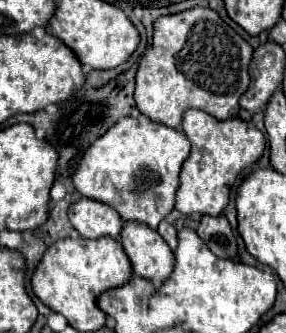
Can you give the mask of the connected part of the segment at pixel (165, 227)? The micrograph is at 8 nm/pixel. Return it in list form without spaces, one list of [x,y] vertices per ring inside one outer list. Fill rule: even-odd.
[[[163,220],[163,222],[159,224],[157,232],[159,232],[159,234],[161,234],[161,238],[169,244],[169,248],[171,248],[171,250],[177,246],[177,230],[175,230],[175,226],[173,226],[173,224],[169,224],[167,220]]]

